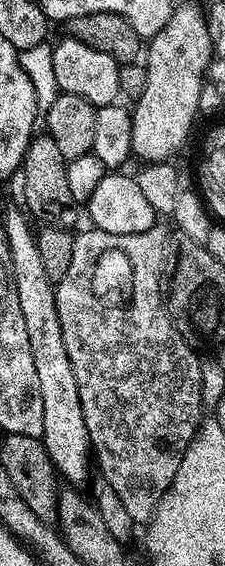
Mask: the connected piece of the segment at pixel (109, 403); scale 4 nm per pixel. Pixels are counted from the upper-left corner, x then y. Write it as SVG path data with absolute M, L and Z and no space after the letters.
M86 227L82 234L79 232L75 236L72 260L68 262L68 271L64 275L64 279L60 279L54 287L56 315L60 321L60 335L63 336L64 351L68 353L68 359L72 365L72 375L76 377L76 387L80 395L80 411L84 411L84 423L88 427L90 447L93 460L96 462L97 472L112 485L134 523L140 523L140 521L146 523L153 517L156 507L162 496L168 491L172 479L176 479L176 467L180 467L180 459L184 455L184 451L198 436L198 426L201 425L204 416L204 410L202 410L204 402L200 391L202 361L194 354L197 353L195 346L187 343L179 335L178 329L171 323L164 308L164 262L167 244L168 233L165 233L161 227L140 231L132 235L112 235L108 231Z

